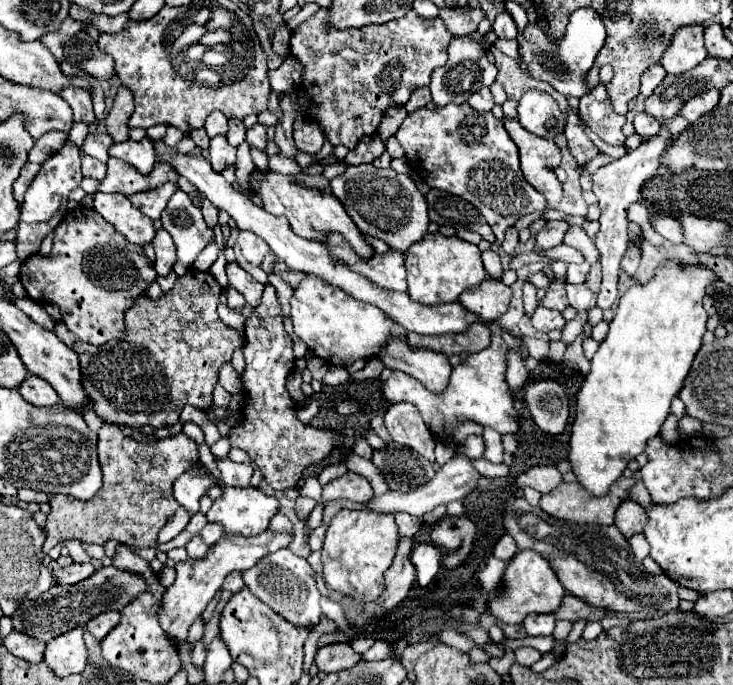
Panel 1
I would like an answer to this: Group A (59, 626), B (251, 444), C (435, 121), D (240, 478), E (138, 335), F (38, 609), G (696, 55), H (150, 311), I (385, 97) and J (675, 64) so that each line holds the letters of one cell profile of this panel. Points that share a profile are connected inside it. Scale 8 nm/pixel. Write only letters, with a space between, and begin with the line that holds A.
A F
B
C
D
E H
G J
I

